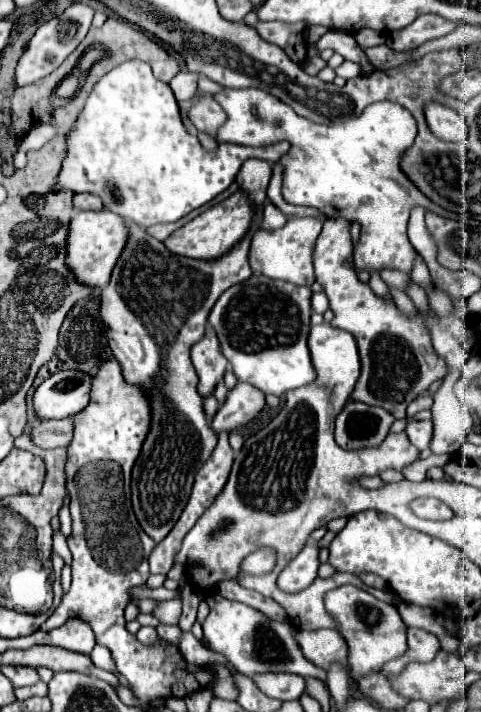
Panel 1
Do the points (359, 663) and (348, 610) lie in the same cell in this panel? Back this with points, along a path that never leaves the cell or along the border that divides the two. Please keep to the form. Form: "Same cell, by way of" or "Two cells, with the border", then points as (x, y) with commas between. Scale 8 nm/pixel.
Same cell, by way of (350, 636)

